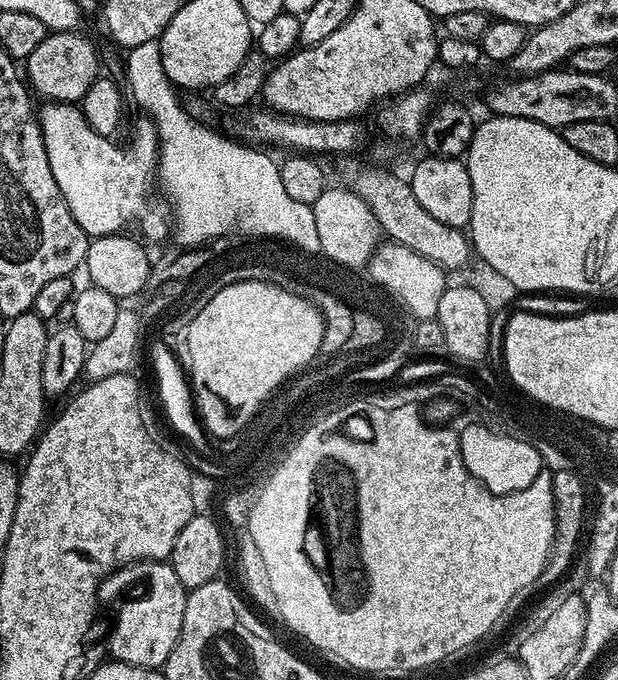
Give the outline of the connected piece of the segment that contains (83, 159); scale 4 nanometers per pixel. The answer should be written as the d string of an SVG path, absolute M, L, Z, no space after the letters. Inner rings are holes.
M48 102L43 106L45 108L38 112L40 132L44 135L54 182L58 182L58 190L62 190L62 198L68 203L72 219L78 222L78 226L82 226L82 230L90 238L111 236L126 229L125 219L130 207L130 194L135 193L146 177L152 176L158 168L156 125L151 119L140 118L136 124L136 137L132 140L132 148L119 148L115 139L100 136L89 126L79 107L68 102Z

